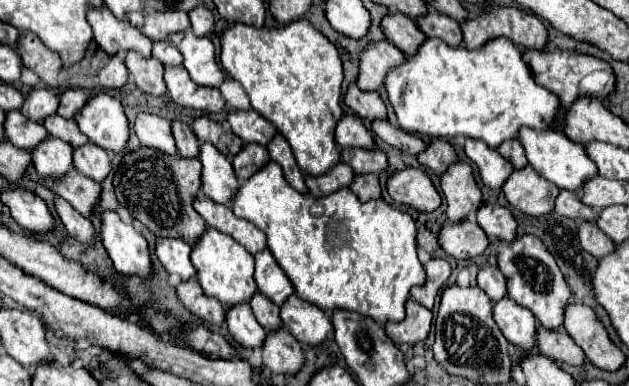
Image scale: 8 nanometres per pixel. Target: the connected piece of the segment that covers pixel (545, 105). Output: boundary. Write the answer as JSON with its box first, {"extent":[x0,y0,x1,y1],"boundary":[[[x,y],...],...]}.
{"extent":[385,38,559,148],"boundary":[[[429,38],[415,56],[387,74],[385,88],[405,132],[445,140],[465,136],[483,140],[489,148],[517,138],[523,126],[547,130],[559,108],[559,98],[533,80],[523,52],[507,38],[491,40],[479,50],[449,48],[443,40]]]}

